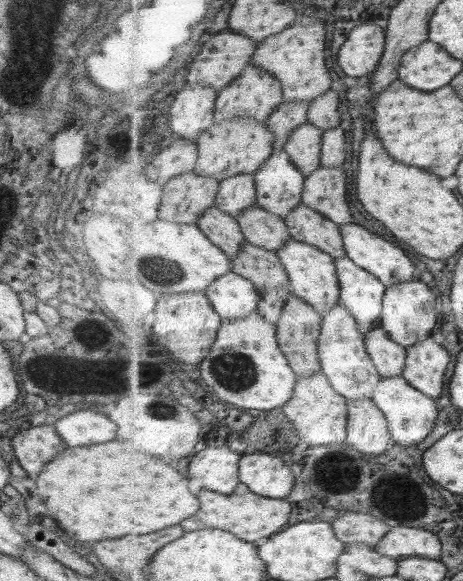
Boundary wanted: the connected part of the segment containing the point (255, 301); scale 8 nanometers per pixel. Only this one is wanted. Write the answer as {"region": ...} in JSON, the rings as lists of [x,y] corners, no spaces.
{"region":[[[233,271],[208,287],[206,293],[225,320],[240,320],[258,311],[262,294],[251,280]]]}

